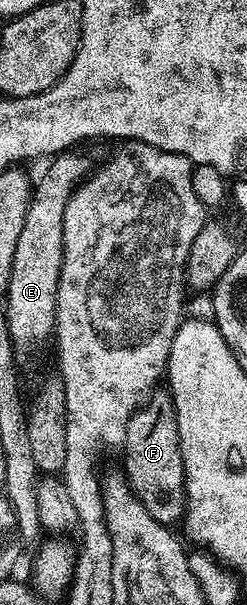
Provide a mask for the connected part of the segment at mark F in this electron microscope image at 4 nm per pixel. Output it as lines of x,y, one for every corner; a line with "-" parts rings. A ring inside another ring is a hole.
170,391
152,392
143,407
135,412
127,427
127,442
122,452
122,471
141,506
161,524
175,526
178,520
180,523
187,511
187,491
183,485
183,459
179,449
177,414

